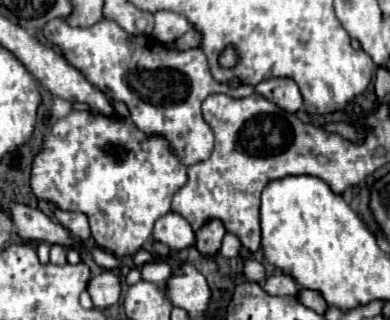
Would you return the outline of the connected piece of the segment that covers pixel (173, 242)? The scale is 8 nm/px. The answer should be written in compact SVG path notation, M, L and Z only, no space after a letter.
M172 211L154 223L152 237L154 241L168 245L172 251L180 251L194 245L194 231L190 223L180 213Z

